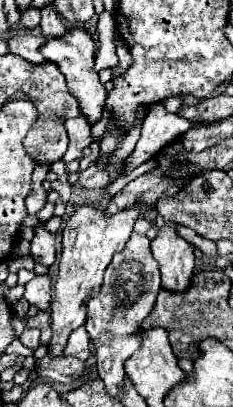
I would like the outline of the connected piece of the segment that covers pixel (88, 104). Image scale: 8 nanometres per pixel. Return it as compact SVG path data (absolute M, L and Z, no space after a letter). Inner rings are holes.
M73 27L73 29L69 29L69 35L65 35L65 37L47 39L47 45L41 49L41 53L45 55L47 61L55 63L59 67L59 71L65 75L67 87L69 87L71 95L77 99L81 115L89 121L89 125L95 125L103 115L103 105L105 105L105 99L107 99L107 91L99 81L99 73L95 71L97 45L93 43L91 35L85 29Z

